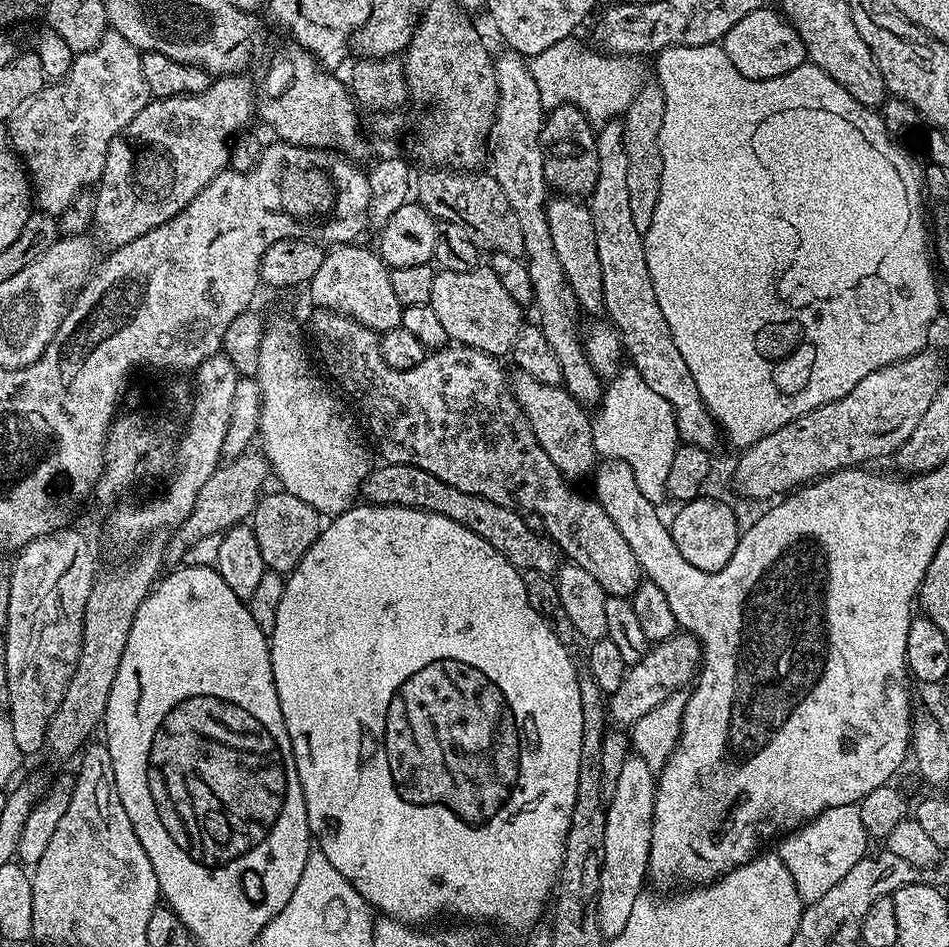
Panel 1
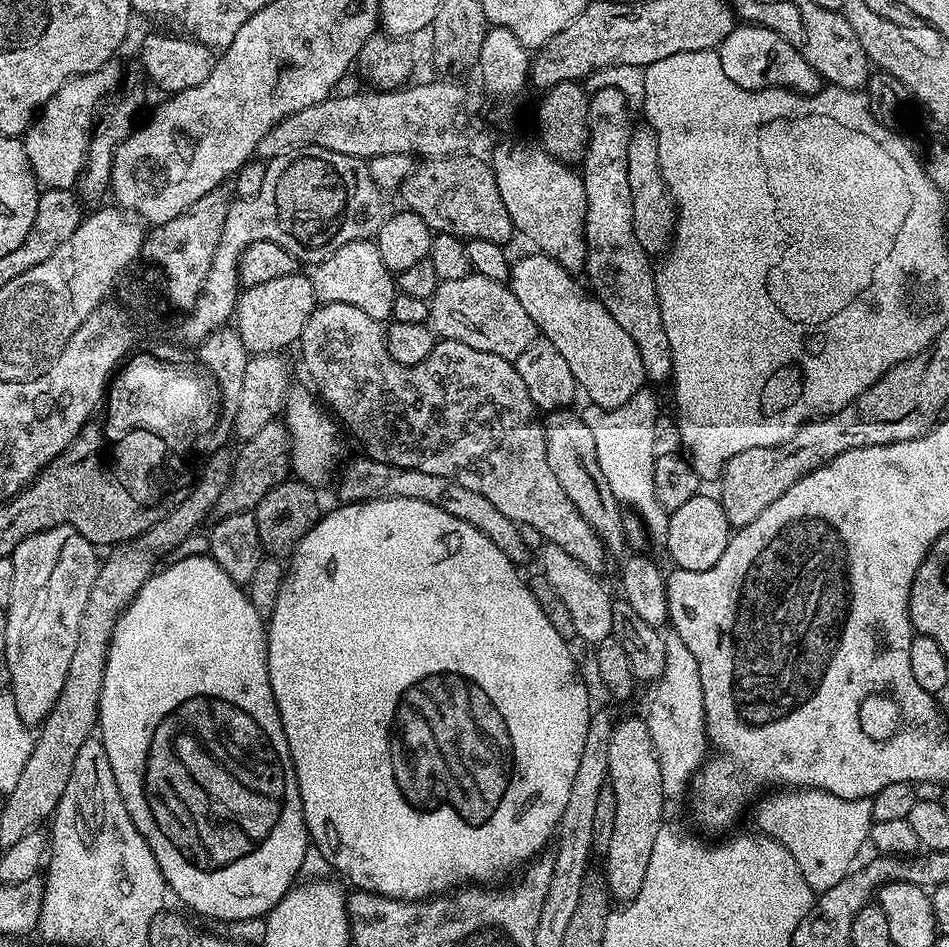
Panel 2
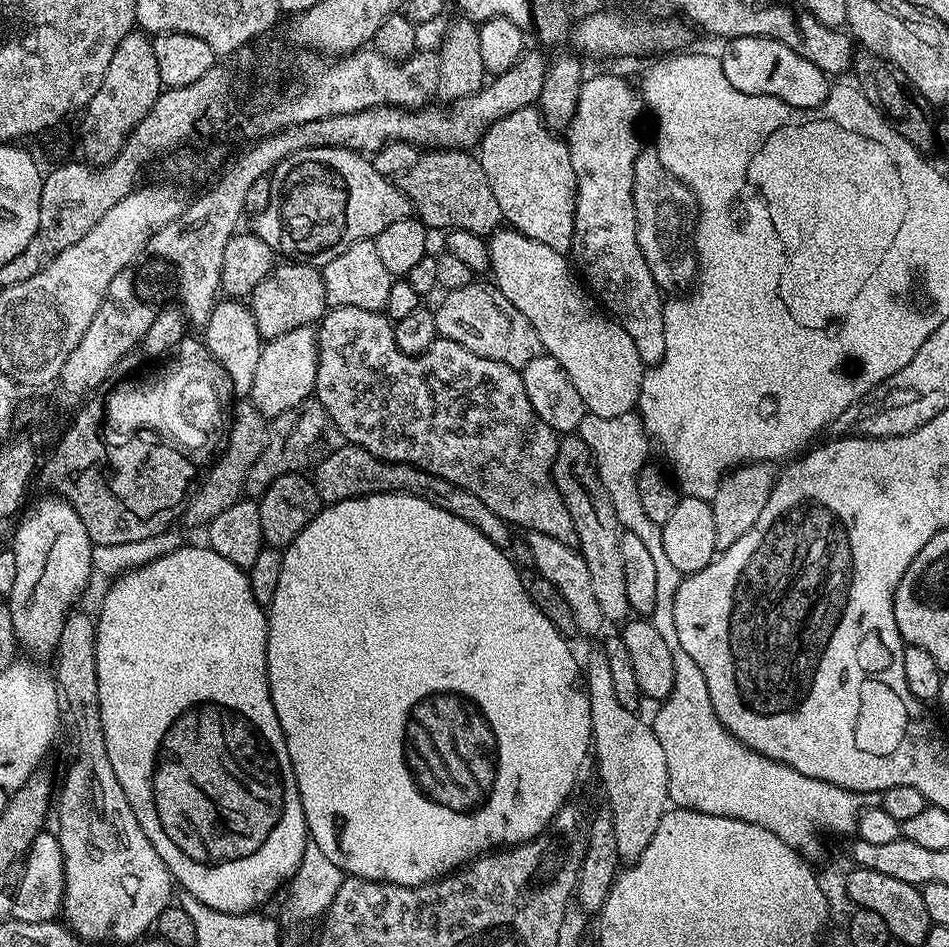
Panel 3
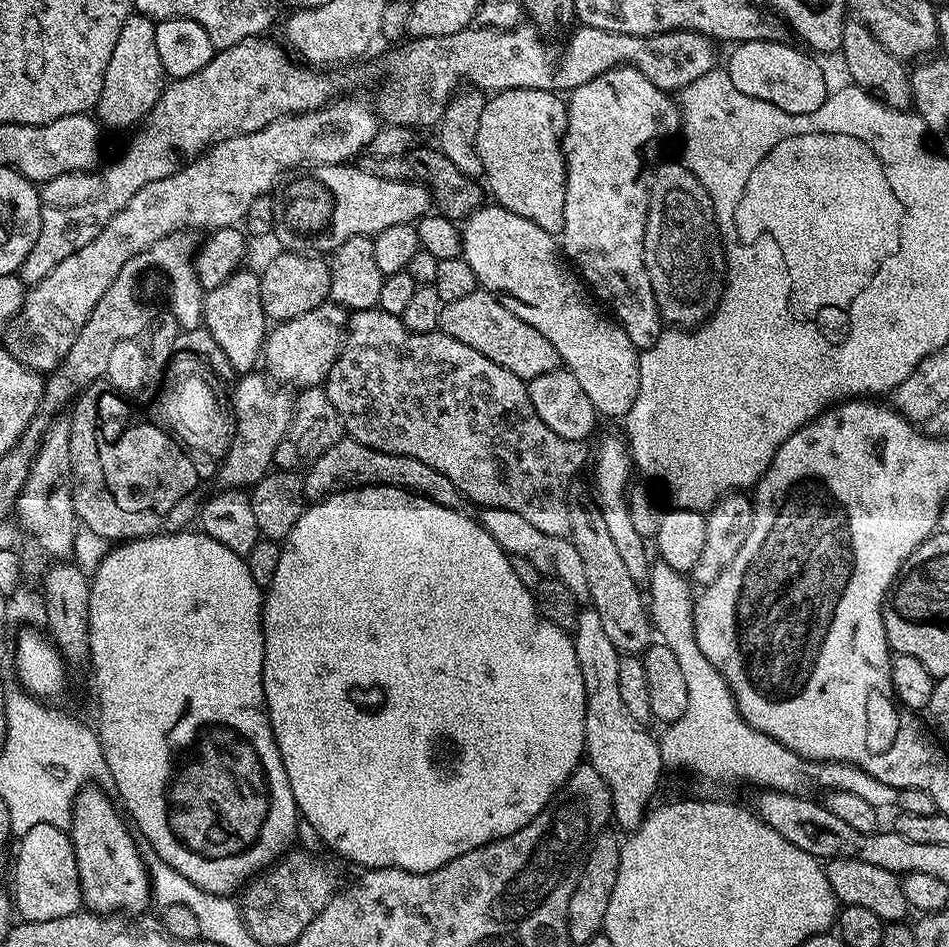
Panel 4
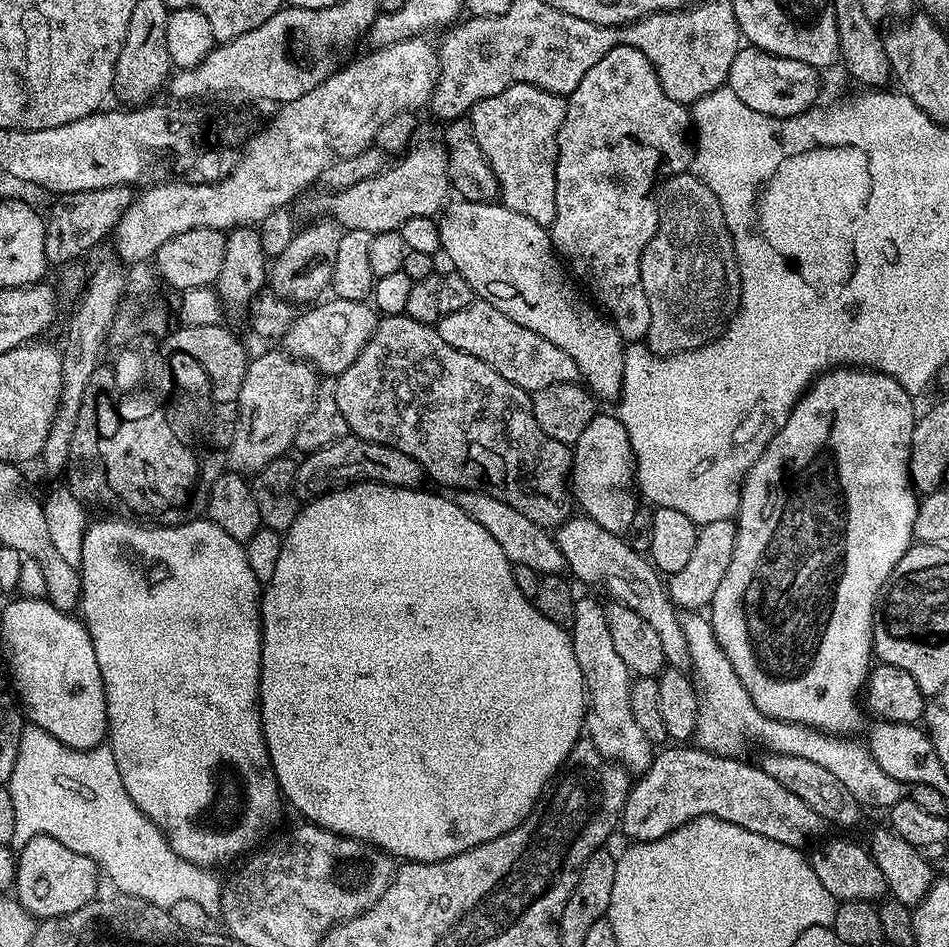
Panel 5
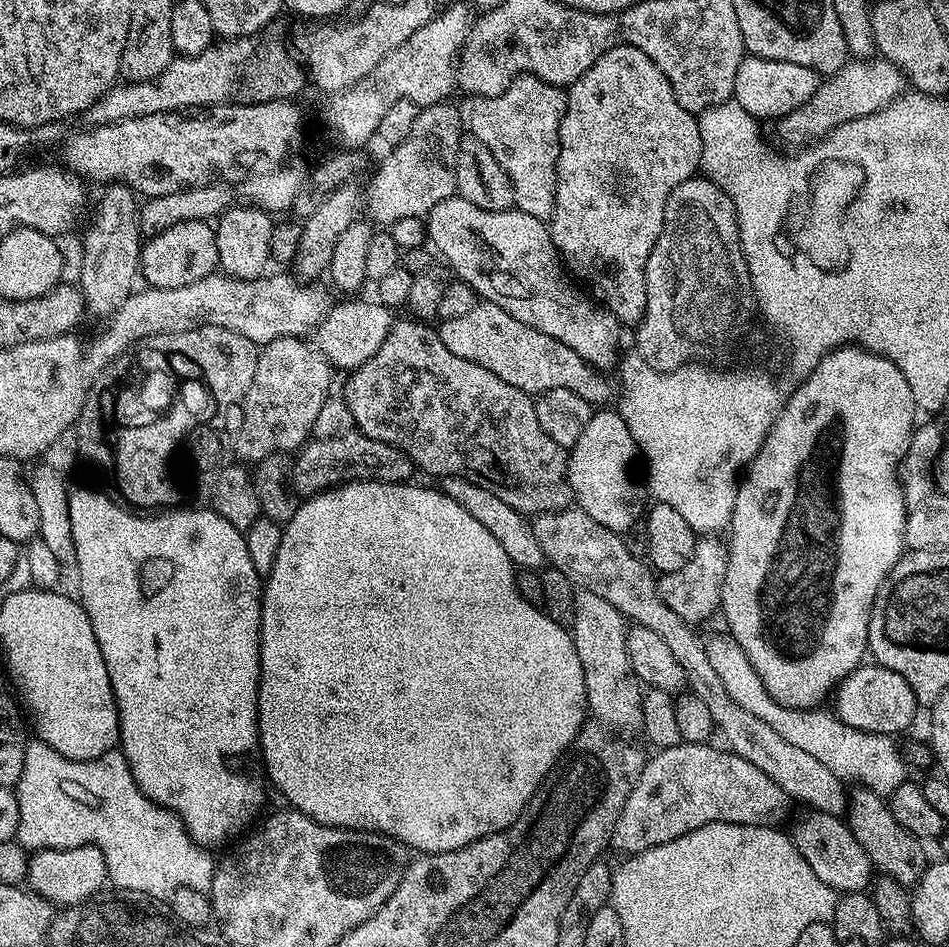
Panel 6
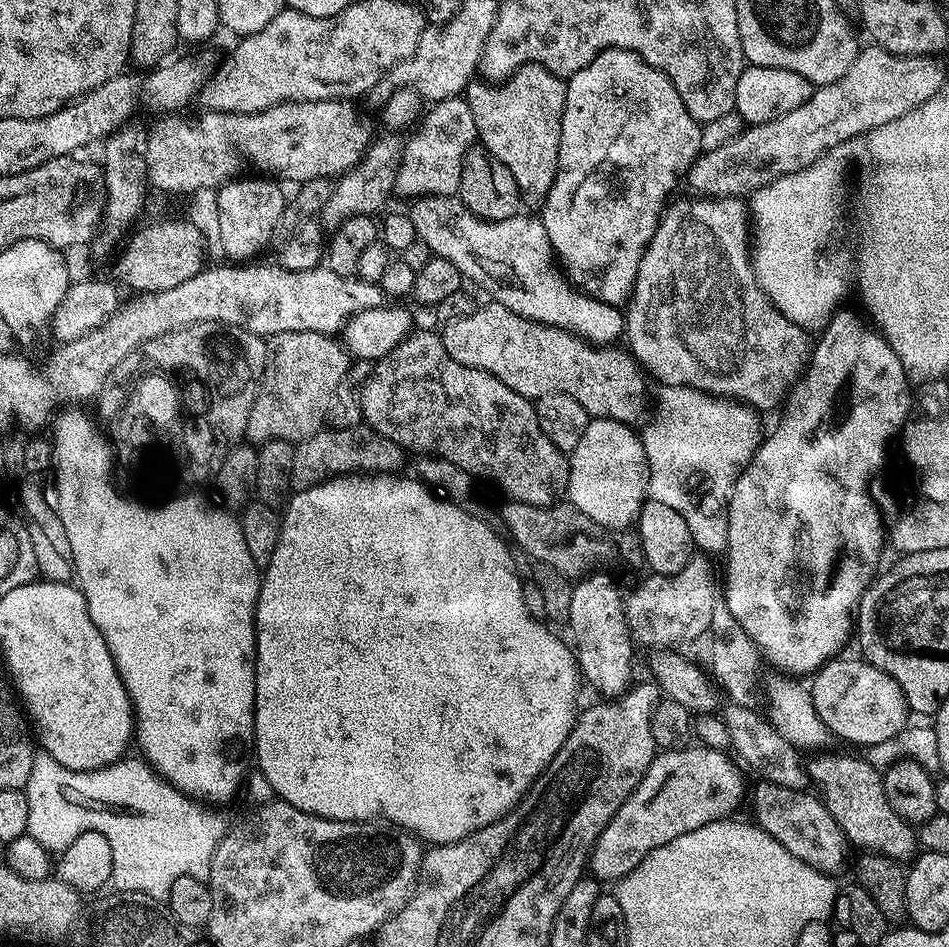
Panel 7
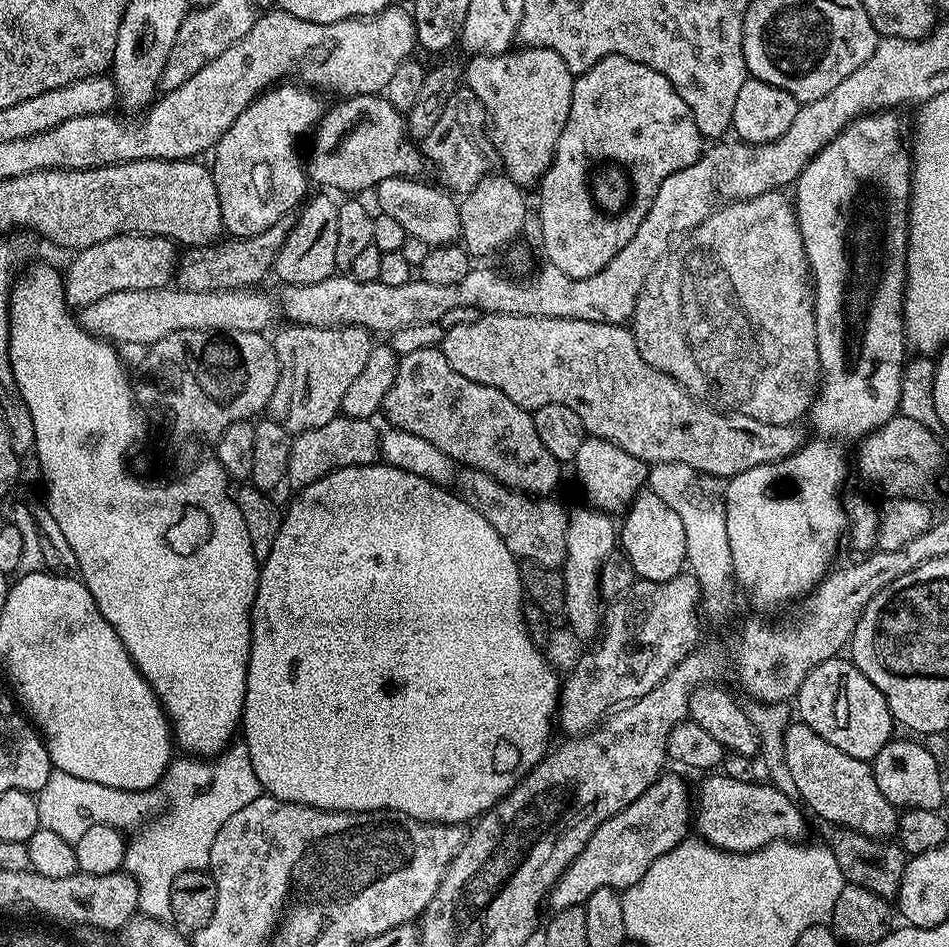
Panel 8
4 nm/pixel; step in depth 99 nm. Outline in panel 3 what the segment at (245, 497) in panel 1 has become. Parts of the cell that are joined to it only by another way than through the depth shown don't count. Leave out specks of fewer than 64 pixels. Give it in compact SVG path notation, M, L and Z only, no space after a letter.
M315 398L303 400L298 406L294 406L290 410L286 410L282 414L271 417L270 423L266 428L266 439L264 449L259 458L254 462L254 466L250 466L250 474L246 485L247 491L252 494L264 492L270 486L270 482L274 482L278 478L282 478L291 472L300 472L308 464L308 455L316 448L316 443L324 436L324 431L329 431L330 421L328 419L328 411L322 406L322 402Z

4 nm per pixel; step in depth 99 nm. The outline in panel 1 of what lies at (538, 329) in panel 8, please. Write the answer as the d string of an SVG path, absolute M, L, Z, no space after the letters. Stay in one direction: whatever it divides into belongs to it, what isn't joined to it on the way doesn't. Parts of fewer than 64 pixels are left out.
M477 266L468 272L437 271L434 290L430 290L430 304L449 341L465 348L477 348L497 358L511 353L514 338L518 338L522 327L521 304L514 302L506 286L498 282L488 266Z

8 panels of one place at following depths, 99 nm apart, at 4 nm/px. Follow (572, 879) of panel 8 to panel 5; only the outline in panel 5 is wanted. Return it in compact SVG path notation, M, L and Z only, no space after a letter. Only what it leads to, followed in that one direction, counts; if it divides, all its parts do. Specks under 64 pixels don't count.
M695 746L668 747L660 750L665 752L657 751L653 755L651 766L637 779L640 781L637 784L635 781L629 787L624 815L620 817L620 828L629 836L629 841L657 840L698 816L716 816L725 825L732 827L733 824L736 828L745 828L748 831L745 833L753 837L782 842L782 846L801 850L823 841L823 836L830 831L830 825L822 818L822 814L817 814L811 806L806 806L806 802L802 802L798 794L786 790L786 786L782 786L778 778L770 778L770 774L766 774L763 767L756 765L755 768L754 765L747 764L747 759L744 758L716 756Z

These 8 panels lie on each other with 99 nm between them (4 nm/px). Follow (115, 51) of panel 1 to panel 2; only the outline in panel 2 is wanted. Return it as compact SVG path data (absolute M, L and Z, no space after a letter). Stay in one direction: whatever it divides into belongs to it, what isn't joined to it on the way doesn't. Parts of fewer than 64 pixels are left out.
M116 62L103 64L85 76L77 76L64 84L45 102L35 120L28 126L22 139L26 158L37 181L45 189L71 189L84 171L84 159L92 137L92 125L102 101L121 83Z

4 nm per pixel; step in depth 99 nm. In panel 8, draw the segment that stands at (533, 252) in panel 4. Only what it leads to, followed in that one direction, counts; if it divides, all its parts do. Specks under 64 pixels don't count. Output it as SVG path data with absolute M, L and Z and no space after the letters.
M411 176L386 178L376 185L374 195L379 214L390 214L414 238L422 238L429 246L450 244L461 239L460 210L457 201L443 187L423 184Z

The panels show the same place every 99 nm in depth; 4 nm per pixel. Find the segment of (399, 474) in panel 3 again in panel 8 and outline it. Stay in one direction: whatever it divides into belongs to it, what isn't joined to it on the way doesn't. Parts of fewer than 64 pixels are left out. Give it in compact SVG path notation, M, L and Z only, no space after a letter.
M338 414L326 426L299 433L290 446L287 487L299 490L318 478L350 466L366 466L380 460L380 432L372 420L355 420Z

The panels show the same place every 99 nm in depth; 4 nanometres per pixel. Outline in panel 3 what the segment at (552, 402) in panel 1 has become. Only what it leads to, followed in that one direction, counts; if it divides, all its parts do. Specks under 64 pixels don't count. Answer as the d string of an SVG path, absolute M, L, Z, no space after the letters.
M568 434L556 445L556 455L550 464L552 479L556 481L556 488L560 492L562 502L566 502L566 510L570 510L570 518L576 527L578 551L584 555L584 560L590 570L590 582L594 585L594 594L598 597L598 604L602 606L605 621L629 619L630 609L626 598L626 573L622 567L622 538L624 532L618 522L618 514L614 514L614 502L602 486L602 478L596 469L596 460L588 443L579 434Z

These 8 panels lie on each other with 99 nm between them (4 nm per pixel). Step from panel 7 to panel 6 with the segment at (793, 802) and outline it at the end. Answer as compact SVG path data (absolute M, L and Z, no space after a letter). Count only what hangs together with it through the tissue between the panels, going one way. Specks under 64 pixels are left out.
M815 810L805 811L805 816L792 828L792 845L806 858L810 870L826 882L836 893L863 892L873 883L874 869L866 850L858 846L858 838L848 829L847 823L839 816L831 816Z

